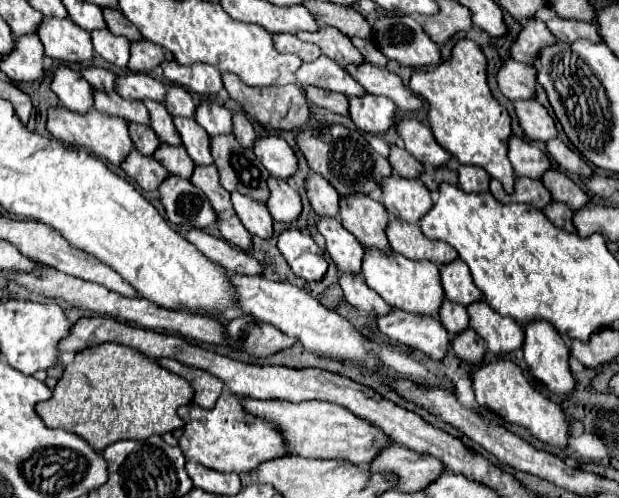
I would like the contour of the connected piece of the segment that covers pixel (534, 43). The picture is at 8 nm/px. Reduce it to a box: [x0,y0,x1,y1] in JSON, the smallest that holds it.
[510,17,554,63]

